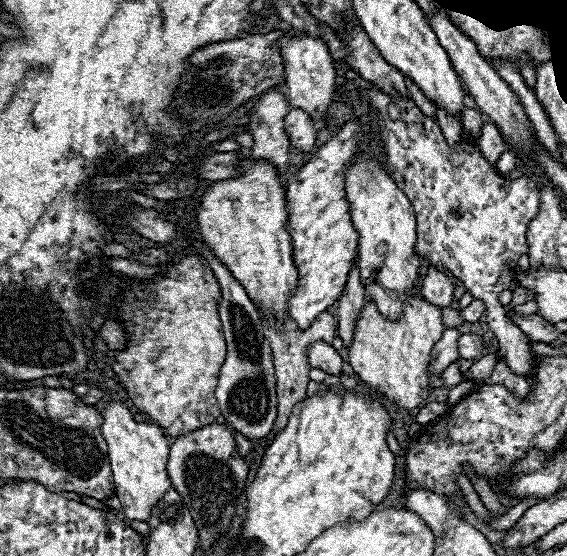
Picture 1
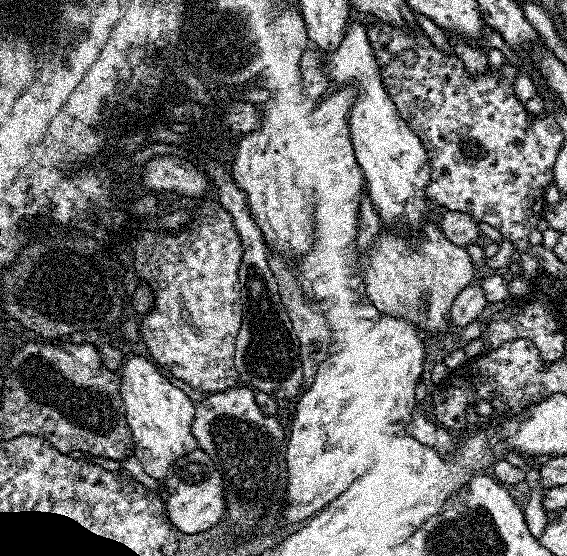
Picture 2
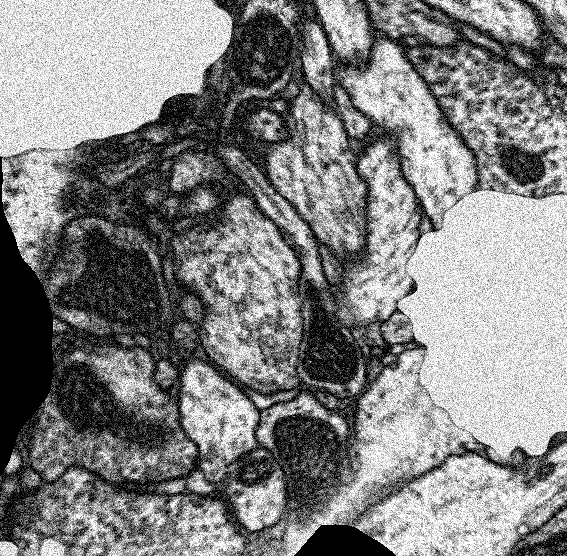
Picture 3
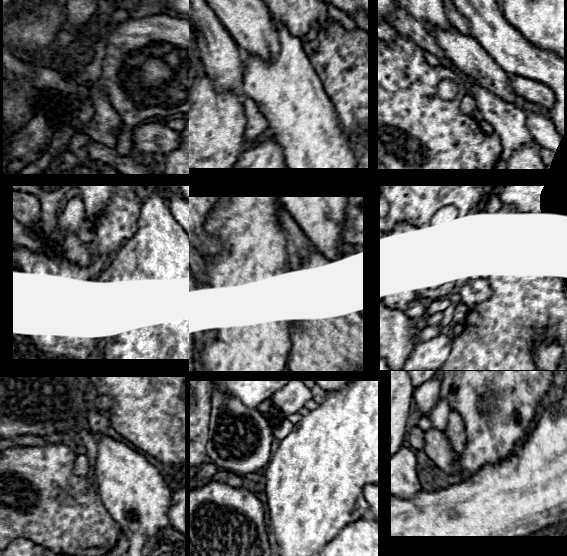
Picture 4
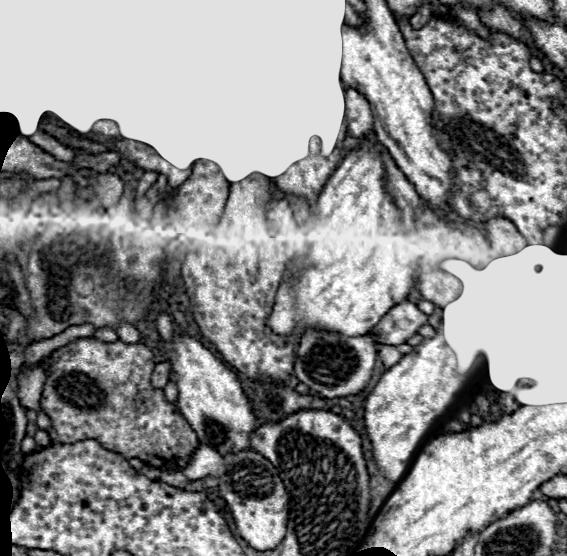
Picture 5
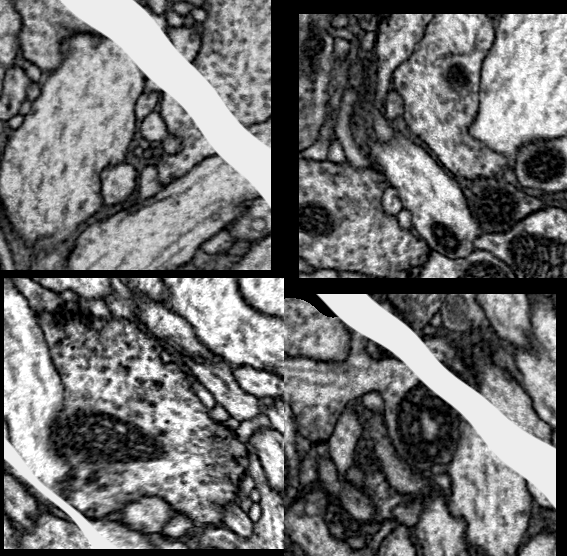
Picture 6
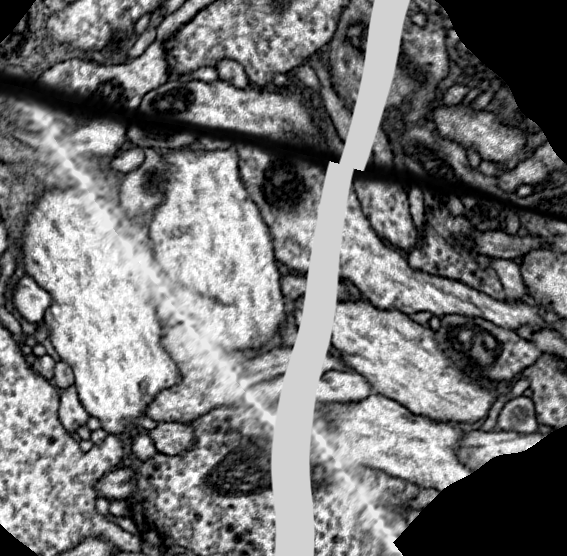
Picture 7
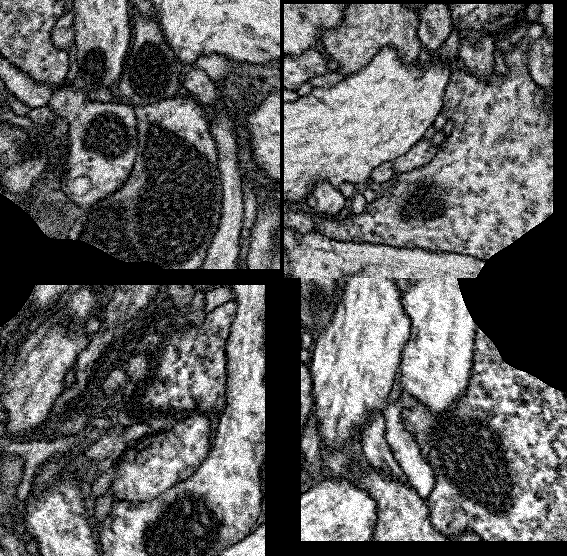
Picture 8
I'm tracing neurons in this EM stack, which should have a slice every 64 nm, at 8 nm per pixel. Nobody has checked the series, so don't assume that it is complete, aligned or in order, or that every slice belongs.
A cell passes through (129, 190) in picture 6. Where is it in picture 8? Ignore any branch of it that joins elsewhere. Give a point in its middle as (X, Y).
(325, 199)

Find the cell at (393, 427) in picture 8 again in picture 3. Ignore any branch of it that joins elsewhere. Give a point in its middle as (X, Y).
(355, 123)

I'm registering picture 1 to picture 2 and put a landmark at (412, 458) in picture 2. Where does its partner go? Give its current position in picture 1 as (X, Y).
(397, 523)

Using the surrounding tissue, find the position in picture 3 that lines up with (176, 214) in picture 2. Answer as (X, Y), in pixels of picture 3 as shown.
(212, 214)

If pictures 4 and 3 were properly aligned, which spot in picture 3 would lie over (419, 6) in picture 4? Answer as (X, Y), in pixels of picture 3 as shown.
(555, 20)

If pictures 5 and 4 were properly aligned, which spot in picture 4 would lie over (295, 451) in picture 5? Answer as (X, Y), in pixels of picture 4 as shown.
(209, 525)

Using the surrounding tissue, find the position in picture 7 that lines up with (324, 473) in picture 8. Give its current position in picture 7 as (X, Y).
(286, 299)

